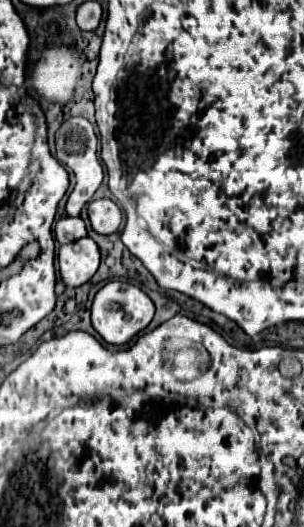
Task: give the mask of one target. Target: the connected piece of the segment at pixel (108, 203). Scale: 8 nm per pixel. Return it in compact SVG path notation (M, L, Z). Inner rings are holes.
M92 200L88 204L88 218L98 234L114 234L122 222L120 208L112 200Z

